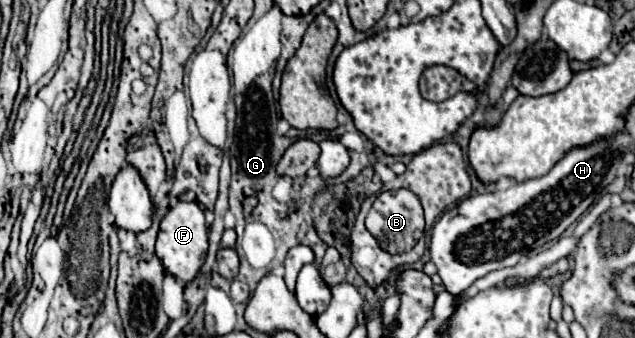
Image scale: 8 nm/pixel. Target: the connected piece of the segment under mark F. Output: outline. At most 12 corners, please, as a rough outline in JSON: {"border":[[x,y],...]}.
{"border":[[196,201],[160,223],[156,255],[188,283],[204,265],[208,227]]}

